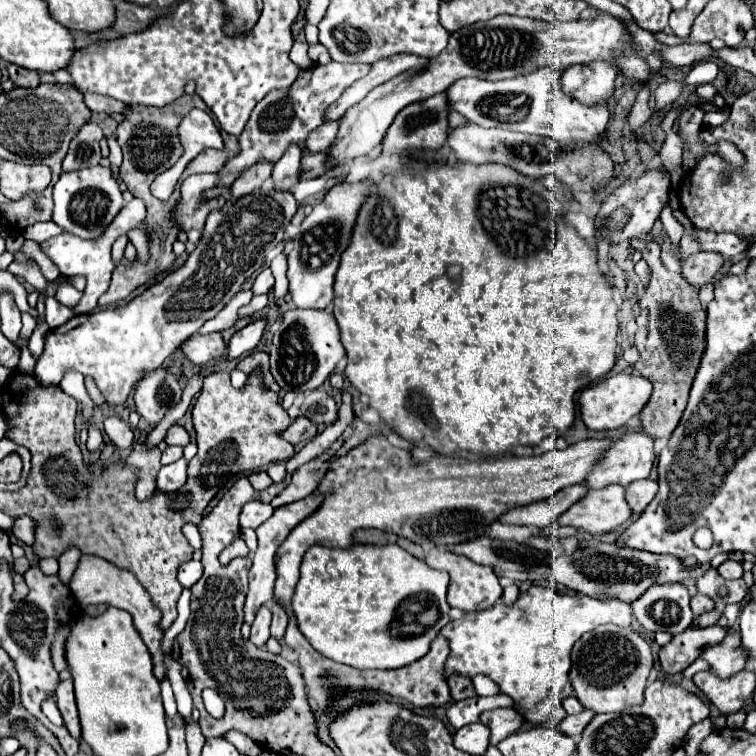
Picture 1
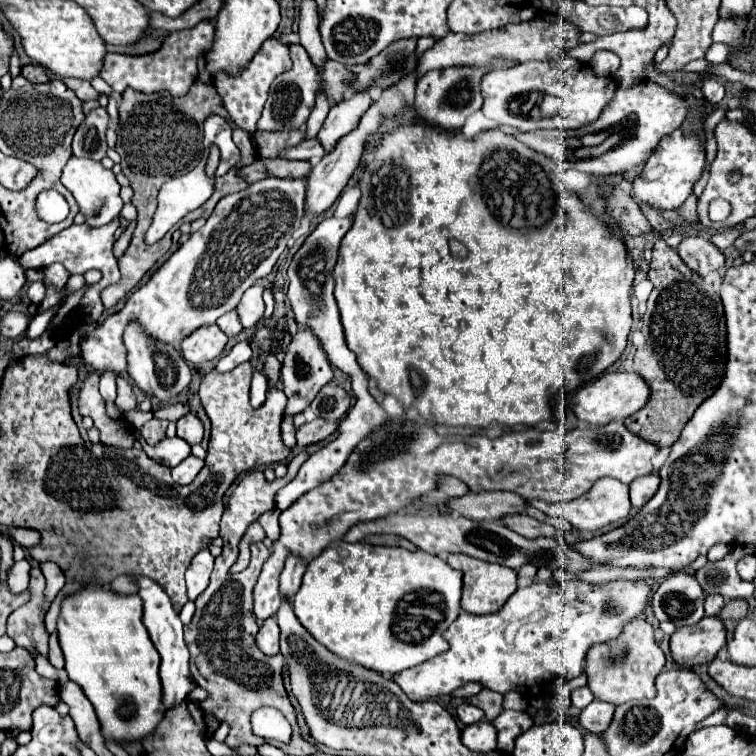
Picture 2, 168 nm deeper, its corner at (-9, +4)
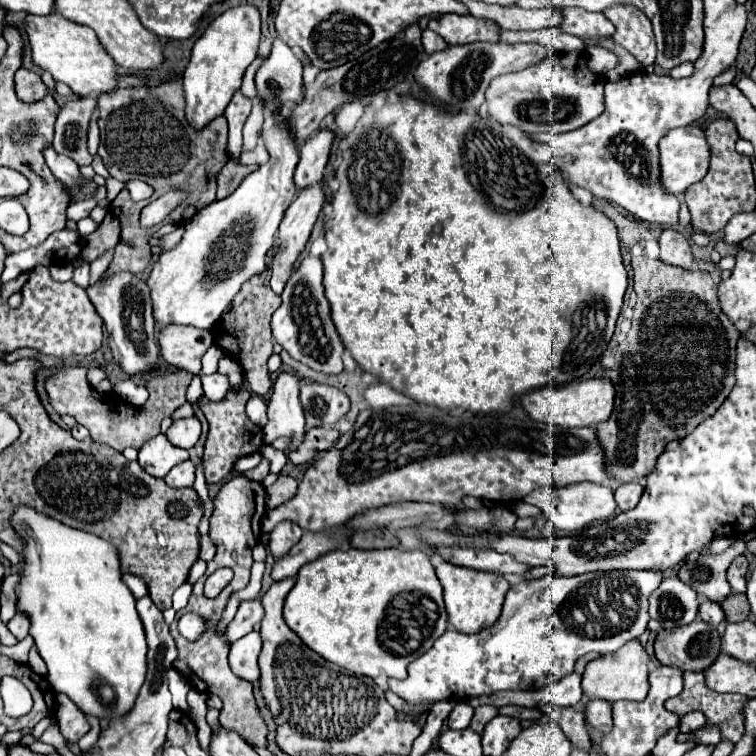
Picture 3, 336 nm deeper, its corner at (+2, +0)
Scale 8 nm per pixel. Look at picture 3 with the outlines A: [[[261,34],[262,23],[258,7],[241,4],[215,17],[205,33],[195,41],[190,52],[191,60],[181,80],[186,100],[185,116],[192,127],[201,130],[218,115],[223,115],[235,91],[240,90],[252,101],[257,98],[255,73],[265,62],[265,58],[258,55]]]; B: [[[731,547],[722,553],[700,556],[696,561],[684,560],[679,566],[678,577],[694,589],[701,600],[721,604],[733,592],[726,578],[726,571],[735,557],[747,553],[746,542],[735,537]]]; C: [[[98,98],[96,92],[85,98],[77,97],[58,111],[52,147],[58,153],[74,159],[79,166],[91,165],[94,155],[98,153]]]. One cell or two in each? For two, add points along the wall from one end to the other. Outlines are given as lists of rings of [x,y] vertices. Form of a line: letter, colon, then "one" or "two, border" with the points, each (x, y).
A: two, border (257, 54), (244, 70), (239, 89)
B: one
C: two, border (95, 113), (88, 124), (86, 143), (88, 151), (93, 156)

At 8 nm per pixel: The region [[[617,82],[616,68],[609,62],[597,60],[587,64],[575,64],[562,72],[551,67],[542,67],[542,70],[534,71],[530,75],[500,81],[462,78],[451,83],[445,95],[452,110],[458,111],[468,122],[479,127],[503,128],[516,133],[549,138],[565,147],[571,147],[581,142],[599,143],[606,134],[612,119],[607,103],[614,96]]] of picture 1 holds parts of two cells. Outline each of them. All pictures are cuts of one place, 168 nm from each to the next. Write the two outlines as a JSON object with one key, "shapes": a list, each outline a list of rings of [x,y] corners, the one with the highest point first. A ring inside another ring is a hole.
{"shapes":[[[[601,60],[575,64],[560,74],[560,83],[565,95],[588,107],[607,104],[614,96],[618,82],[616,68]]],[[[542,67],[542,70],[530,75],[500,81],[462,78],[451,83],[445,95],[452,110],[479,127],[503,128],[549,138],[565,147],[581,142],[599,143],[612,119],[607,104],[588,107],[579,103],[565,95],[560,80],[560,72],[551,67]]]]}

